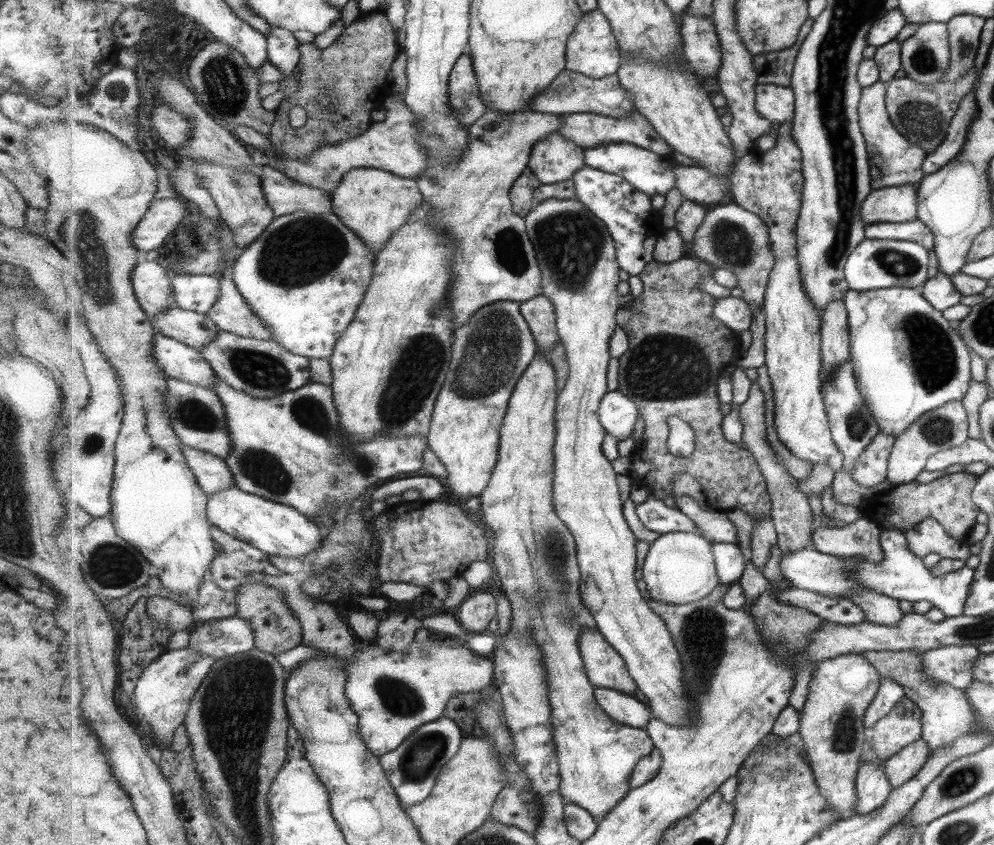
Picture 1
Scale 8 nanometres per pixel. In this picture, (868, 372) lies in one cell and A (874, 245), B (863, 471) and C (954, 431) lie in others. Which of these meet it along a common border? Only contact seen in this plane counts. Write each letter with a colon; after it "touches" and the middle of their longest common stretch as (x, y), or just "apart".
A: touches (884, 287)
B: touches (886, 433)
C: touches (925, 412)

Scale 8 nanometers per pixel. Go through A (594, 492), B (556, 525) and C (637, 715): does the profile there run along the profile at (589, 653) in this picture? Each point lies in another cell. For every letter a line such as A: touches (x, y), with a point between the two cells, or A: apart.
A: touches (619, 653)
B: touches (583, 657)
C: touches (614, 689)

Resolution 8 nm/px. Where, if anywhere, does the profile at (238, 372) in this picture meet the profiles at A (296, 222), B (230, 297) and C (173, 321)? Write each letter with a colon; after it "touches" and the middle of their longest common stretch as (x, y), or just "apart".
A: touches (290, 351)
B: touches (245, 336)
C: touches (210, 341)

